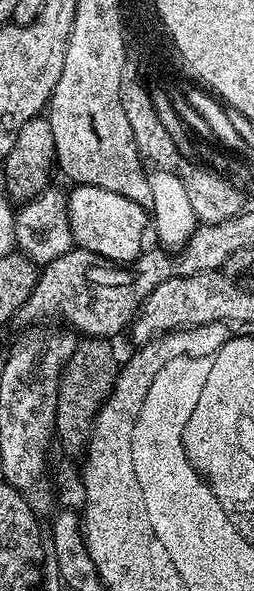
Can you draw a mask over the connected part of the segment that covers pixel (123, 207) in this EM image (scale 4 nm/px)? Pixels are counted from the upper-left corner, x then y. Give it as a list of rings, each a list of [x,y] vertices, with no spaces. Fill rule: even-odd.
[[[75,185],[67,193],[67,214],[72,242],[78,248],[88,249],[108,263],[131,263],[144,252],[143,236],[149,233],[149,213],[137,203],[105,191],[105,187]]]

